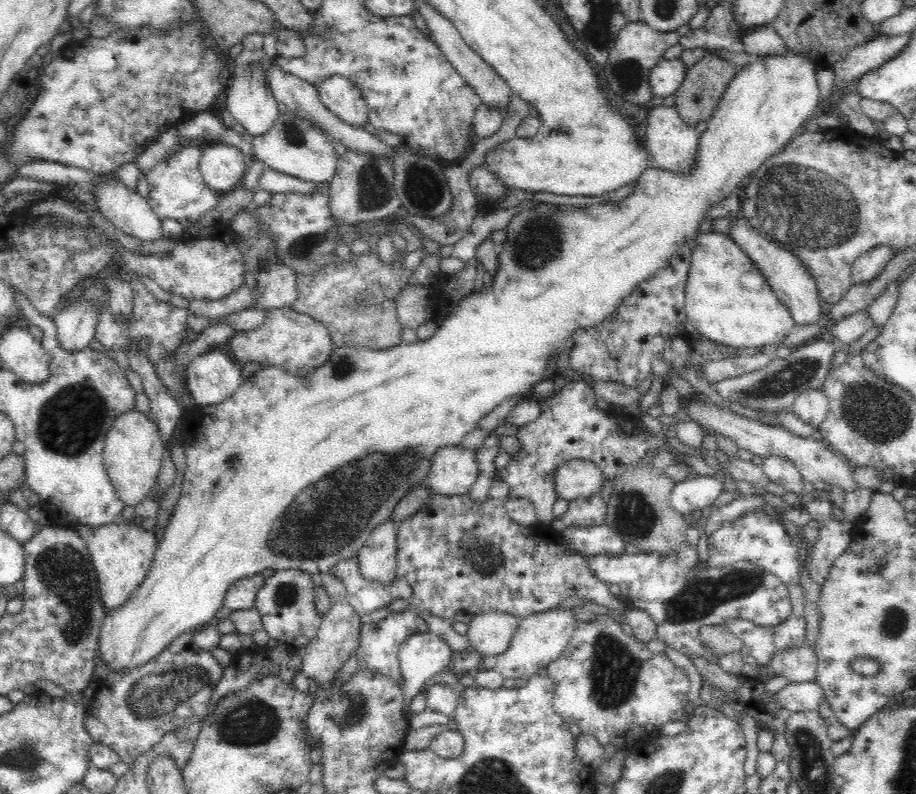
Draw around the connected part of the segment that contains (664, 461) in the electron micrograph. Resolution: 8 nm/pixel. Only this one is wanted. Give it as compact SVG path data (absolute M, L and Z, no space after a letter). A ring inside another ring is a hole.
M568 381L564 388L554 391L538 405L540 416L522 425L516 432L516 437L520 439L520 448L514 455L510 455L510 461L505 468L500 469L499 474L500 480L508 483L508 497L532 501L537 524L551 525L555 518L553 506L558 495L553 478L556 467L567 460L590 460L611 480L642 458L649 458L650 467L656 467L658 471L672 477L675 483L696 474L690 465L682 469L676 463L665 438L656 437L648 431L626 435L618 427L615 418L606 414L607 407L599 402L587 382Z

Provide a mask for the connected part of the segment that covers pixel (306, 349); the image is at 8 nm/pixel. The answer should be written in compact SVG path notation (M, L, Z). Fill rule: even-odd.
M289 308L270 310L263 325L252 330L237 331L228 339L228 348L240 365L258 362L262 368L275 366L296 377L306 377L314 368L322 366L332 356L335 346L326 325Z

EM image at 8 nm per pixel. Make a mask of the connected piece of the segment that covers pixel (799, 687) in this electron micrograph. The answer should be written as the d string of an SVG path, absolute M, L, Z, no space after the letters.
M812 680L810 682L788 682L778 692L775 692L774 698L776 702L789 710L791 713L818 710L818 704L823 699L826 701L823 690L820 685Z

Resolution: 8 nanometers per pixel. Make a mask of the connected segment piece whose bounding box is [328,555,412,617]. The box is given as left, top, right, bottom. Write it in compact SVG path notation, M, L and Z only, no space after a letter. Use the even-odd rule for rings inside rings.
M357 555L340 560L328 570L345 584L349 603L358 616L387 607L396 598L410 601L412 589L404 577L396 576L391 583L382 585L378 581L365 579L359 570Z

